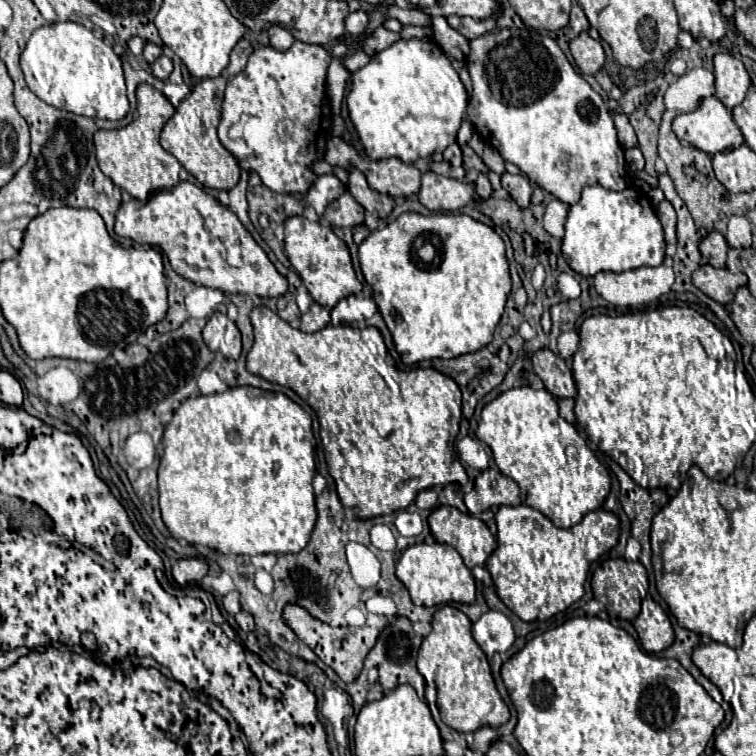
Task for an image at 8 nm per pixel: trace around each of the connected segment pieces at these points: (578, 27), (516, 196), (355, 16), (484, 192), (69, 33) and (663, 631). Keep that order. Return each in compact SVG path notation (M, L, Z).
M577 2L573 4L571 14L569 14L569 26L571 26L571 30L573 30L575 34L579 34L579 32L583 32L583 30L589 30L589 20L587 20L583 8L581 8Z
M505 172L505 174L501 176L501 184L503 184L503 188L511 194L511 198L513 198L521 208L529 206L533 186L531 186L531 182L527 180L527 176Z
M365 10L351 12L351 14L347 16L347 20L345 20L345 28L347 28L347 32L349 32L351 36L361 34L361 32L367 28L367 24L369 24L369 16L367 16Z
M479 172L477 174L477 180L475 180L475 192L477 192L477 196L479 198L489 198L491 196L491 184L489 184L489 178L483 174L483 172Z
M53 22L37 28L21 54L21 70L29 90L59 110L103 120L121 120L129 112L121 58L83 24Z
M647 596L643 600L641 612L639 612L637 620L633 622L633 626L637 630L641 646L647 652L661 652L661 650L669 648L675 640L669 616L651 596Z

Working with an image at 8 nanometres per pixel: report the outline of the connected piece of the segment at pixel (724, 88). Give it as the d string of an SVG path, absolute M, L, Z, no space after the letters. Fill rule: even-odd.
M715 54L715 96L731 110L743 102L745 92L751 86L749 74L743 62L731 54Z

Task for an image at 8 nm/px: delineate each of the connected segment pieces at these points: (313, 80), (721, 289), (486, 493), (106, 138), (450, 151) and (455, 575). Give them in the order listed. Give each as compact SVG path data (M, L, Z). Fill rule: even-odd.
M295 40L287 52L279 52L271 46L253 50L245 70L227 82L219 140L237 160L247 160L251 170L255 170L263 184L273 192L305 194L317 180L313 164L325 158L327 138L331 134L331 104L327 100L329 62L331 54L323 46ZM243 112L267 118L281 126L281 144L255 152L247 146L245 140L231 140L227 130L239 120Z
M703 264L693 272L693 284L703 290L709 298L719 304L729 304L737 292L737 288L747 284L745 274L733 274L727 268L713 268L711 264Z
M487 468L474 479L473 489L464 494L464 503L471 514L477 515L495 506L519 506L521 492L515 480L503 476L497 468Z
M141 84L137 88L137 118L125 128L99 130L93 136L101 172L111 178L115 186L129 192L141 202L145 202L157 190L171 190L175 188L175 184L179 184L181 164L159 144L159 134L173 114L173 104L159 90L149 84Z
M451 144L449 148L445 148L445 150L443 150L443 158L454 167L462 166L463 154L459 144Z
M415 544L407 548L397 562L397 578L407 586L411 600L419 606L439 606L453 602L475 602L475 578L463 564L459 552L441 544Z

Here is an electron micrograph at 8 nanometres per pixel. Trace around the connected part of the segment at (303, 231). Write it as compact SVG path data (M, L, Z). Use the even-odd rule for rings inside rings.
M293 216L285 222L285 256L301 276L301 282L313 296L313 300L325 308L333 308L341 298L359 294L361 282L355 276L347 244L333 234L331 228L311 222L301 216Z

